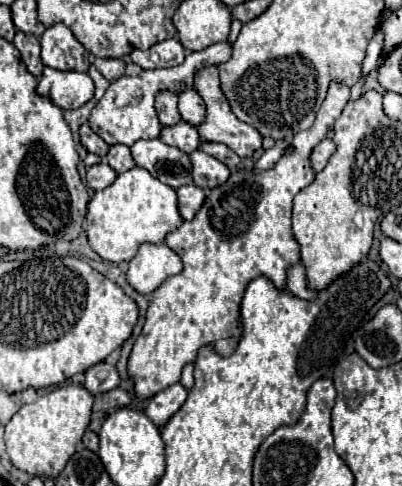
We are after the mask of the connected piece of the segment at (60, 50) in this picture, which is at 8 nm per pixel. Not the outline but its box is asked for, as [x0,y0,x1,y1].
[41,24,91,72]

